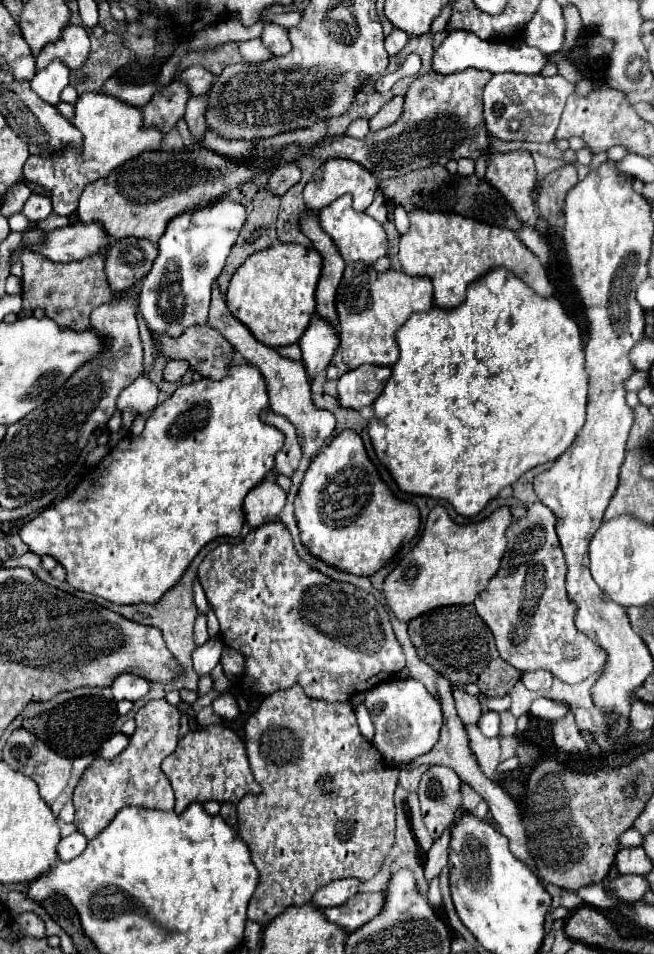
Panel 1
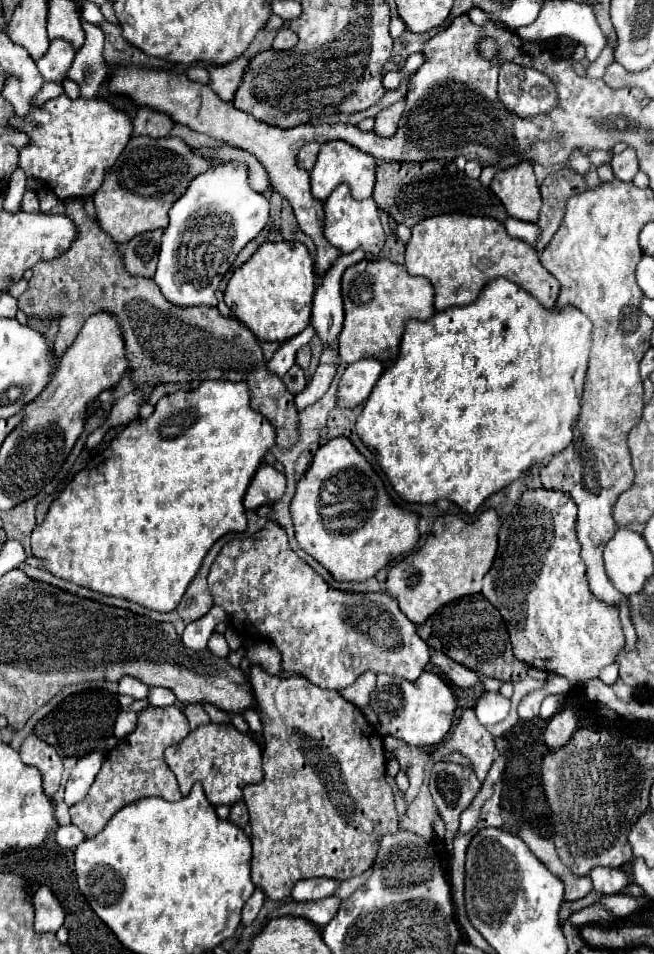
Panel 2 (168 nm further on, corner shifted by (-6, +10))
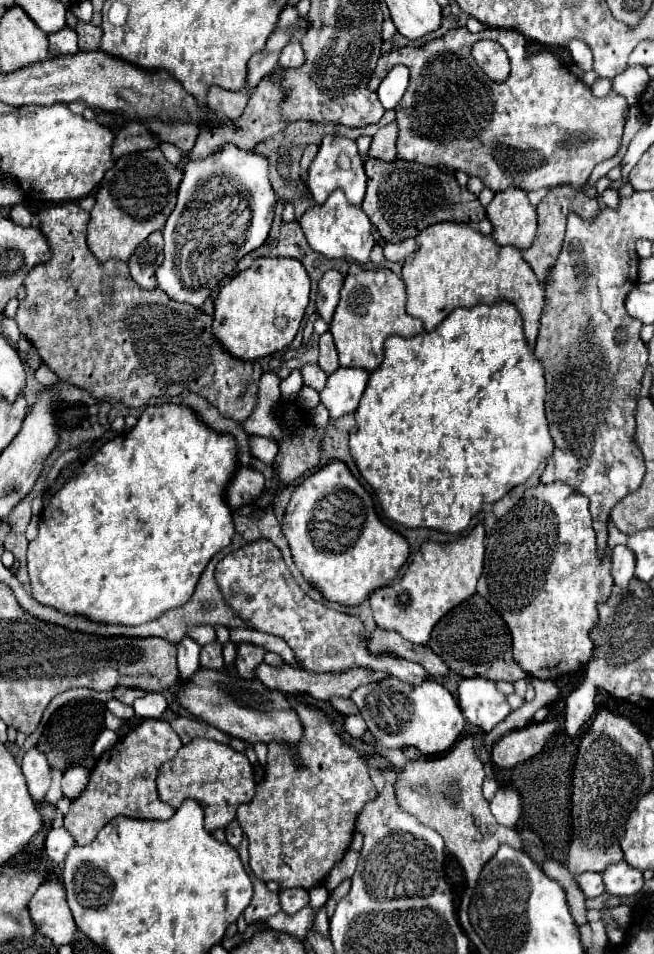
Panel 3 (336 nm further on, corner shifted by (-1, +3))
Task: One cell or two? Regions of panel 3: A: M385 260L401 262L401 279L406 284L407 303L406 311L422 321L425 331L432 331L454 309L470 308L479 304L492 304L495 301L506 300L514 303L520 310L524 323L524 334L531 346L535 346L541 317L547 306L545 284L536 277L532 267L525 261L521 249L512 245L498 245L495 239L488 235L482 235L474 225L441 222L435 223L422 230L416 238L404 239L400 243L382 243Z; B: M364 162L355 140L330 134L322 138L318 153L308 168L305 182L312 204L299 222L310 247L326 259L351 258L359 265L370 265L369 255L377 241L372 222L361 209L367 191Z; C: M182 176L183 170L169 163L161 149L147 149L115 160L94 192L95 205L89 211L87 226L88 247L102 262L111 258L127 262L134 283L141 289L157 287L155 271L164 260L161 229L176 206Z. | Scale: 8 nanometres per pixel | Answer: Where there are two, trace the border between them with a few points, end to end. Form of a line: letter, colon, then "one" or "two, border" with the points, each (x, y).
A: two, border (415, 238), (416, 248), (401, 262)
B: two, border (312, 203), (323, 202), (334, 190), (339, 188), (351, 204), (360, 206)
C: two, border (160, 232), (152, 232), (131, 253), (127, 262)

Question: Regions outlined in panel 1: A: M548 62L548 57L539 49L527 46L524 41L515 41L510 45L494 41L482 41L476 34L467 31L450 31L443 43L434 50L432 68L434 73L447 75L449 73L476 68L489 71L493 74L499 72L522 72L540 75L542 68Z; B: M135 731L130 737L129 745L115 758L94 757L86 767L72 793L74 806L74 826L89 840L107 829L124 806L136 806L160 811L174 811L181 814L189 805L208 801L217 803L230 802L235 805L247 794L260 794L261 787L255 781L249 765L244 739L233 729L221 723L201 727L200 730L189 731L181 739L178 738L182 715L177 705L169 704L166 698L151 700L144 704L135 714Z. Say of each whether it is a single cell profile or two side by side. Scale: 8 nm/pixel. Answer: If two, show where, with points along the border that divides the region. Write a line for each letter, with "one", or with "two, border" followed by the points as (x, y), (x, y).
A: one
B: two, border (178, 738), (174, 749), (160, 764), (162, 771), (170, 781), (175, 799), (174, 810)

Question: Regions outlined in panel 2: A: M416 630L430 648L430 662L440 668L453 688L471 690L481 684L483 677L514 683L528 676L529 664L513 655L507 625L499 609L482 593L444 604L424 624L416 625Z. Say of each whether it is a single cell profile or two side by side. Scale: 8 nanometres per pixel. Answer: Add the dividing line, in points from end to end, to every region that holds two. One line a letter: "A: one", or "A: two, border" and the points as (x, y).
A: two, border (430, 649), (442, 651), (468, 667), (480, 678)

